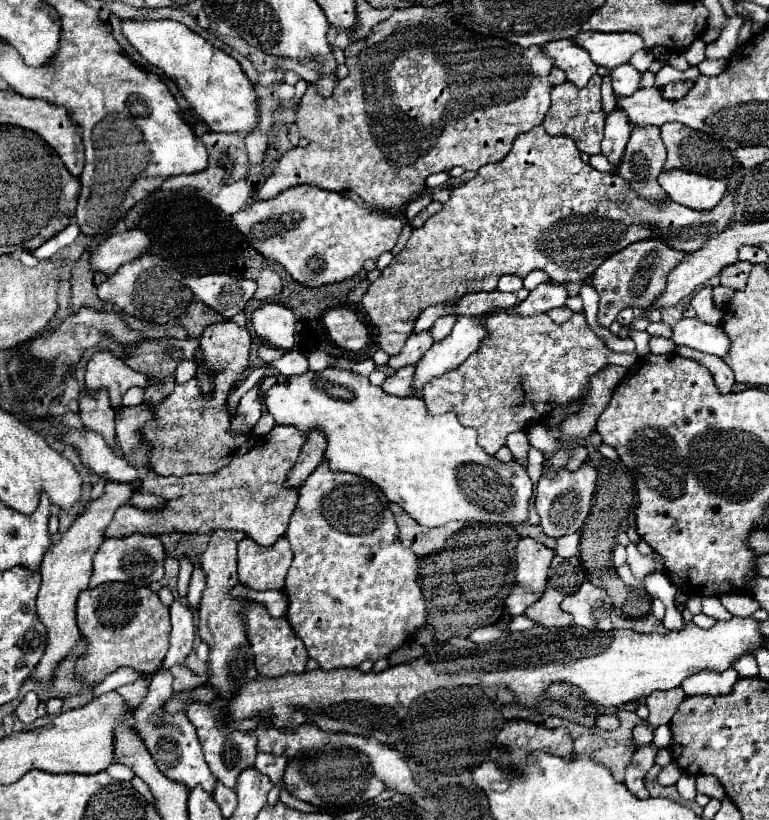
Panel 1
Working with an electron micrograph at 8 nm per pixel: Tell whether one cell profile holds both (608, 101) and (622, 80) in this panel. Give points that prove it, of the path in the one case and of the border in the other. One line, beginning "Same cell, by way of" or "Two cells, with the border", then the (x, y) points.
Two cells, with the border (611, 70), (613, 91), (615, 92), (615, 95), (617, 95), (617, 98)

